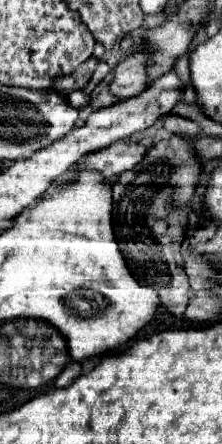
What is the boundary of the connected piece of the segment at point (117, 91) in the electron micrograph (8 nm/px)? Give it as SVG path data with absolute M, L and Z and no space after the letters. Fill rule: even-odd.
M136 51L114 67L110 93L116 99L128 99L146 89L146 61L148 61L148 53Z

